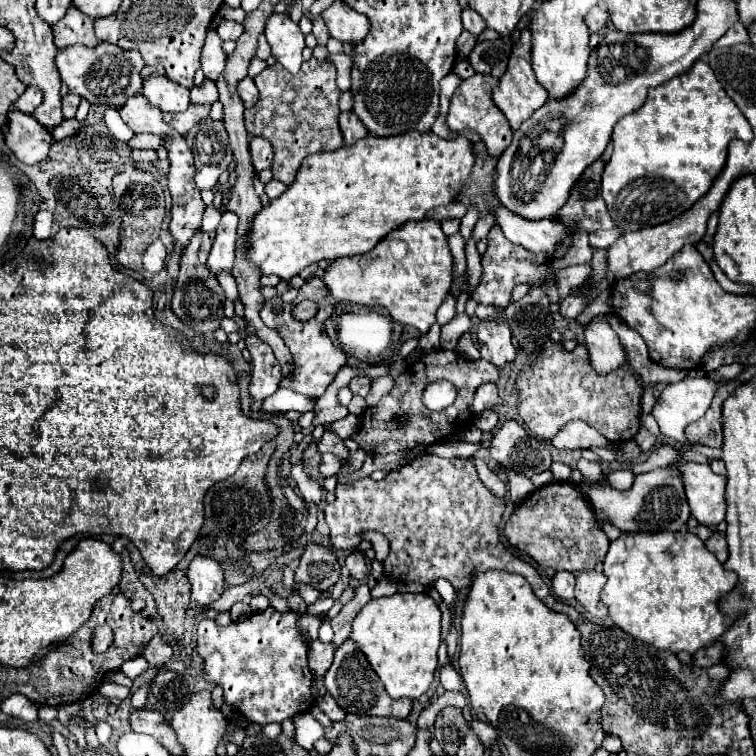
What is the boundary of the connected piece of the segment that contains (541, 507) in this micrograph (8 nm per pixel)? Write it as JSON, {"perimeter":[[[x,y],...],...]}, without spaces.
{"perimeter":[[[569,480],[551,482],[531,492],[513,510],[503,534],[513,548],[529,554],[549,578],[553,578],[559,570],[581,572],[595,568],[597,562],[603,562],[609,548],[609,538],[599,528],[593,508],[585,500],[581,488]]]}

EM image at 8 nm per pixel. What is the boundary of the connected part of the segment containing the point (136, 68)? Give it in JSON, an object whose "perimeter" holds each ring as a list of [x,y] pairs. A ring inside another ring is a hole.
{"perimeter":[[[101,42],[93,48],[67,46],[65,50],[59,50],[59,54],[55,56],[55,66],[61,74],[61,80],[67,84],[69,92],[85,98],[89,104],[121,108],[127,102],[127,98],[141,94],[143,88],[143,58],[139,56],[139,52],[127,52],[115,44]]]}

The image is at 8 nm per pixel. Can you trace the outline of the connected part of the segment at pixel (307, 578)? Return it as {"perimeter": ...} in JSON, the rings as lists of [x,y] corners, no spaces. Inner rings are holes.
{"perimeter":[[[309,542],[295,570],[295,580],[313,584],[319,590],[329,590],[339,580],[339,574],[341,564],[335,552],[323,544]]]}

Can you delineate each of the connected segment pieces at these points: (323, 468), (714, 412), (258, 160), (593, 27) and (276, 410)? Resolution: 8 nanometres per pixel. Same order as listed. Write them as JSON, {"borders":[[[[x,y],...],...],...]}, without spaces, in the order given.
{"borders":[[[[327,454],[327,456],[321,456],[321,462],[319,462],[319,476],[321,478],[329,478],[329,476],[337,476],[341,472],[341,468],[345,466],[347,460],[335,460],[335,456]]],[[[739,382],[729,384],[725,388],[719,388],[715,398],[713,398],[713,402],[711,402],[711,406],[709,406],[709,410],[705,412],[705,416],[701,416],[697,422],[693,422],[693,424],[689,424],[685,428],[685,438],[689,442],[699,442],[703,446],[721,448],[721,420],[719,420],[721,404],[729,396],[729,392],[735,390],[737,384]]],[[[251,138],[249,152],[251,152],[251,162],[253,162],[257,172],[261,172],[261,170],[271,166],[273,150],[271,150],[271,142],[269,140],[265,140],[265,138]]],[[[595,6],[595,8],[591,8],[591,10],[589,10],[589,14],[585,16],[585,24],[589,26],[589,30],[591,30],[591,32],[599,32],[599,30],[603,30],[603,28],[605,28],[607,18],[609,18],[609,14]]],[[[279,388],[275,394],[263,400],[261,412],[263,414],[285,414],[289,410],[297,410],[303,414],[307,410],[313,410],[313,406],[315,406],[315,400],[307,396],[299,396],[297,392],[291,392],[291,390]]]]}

